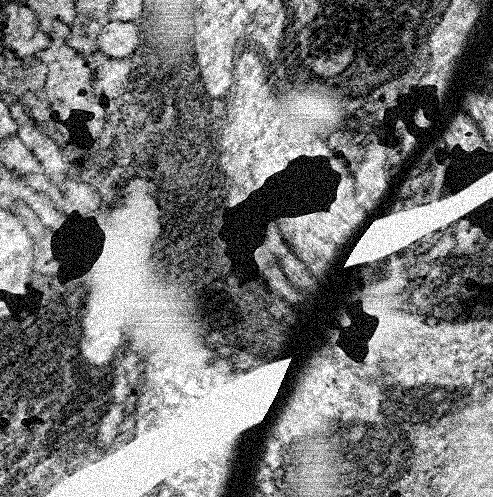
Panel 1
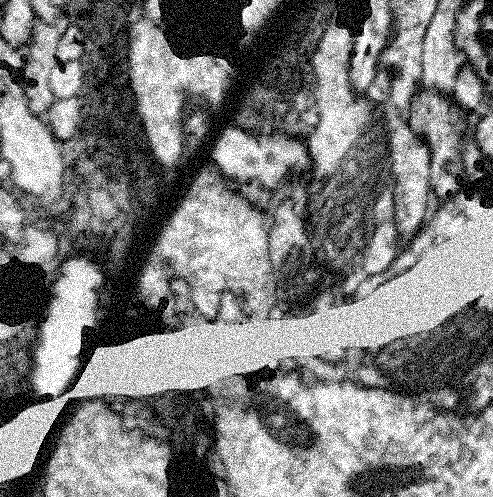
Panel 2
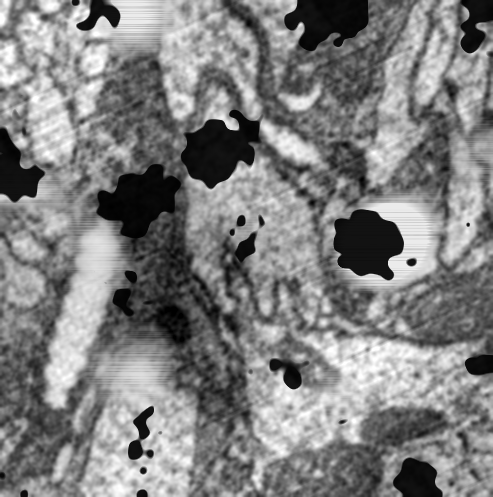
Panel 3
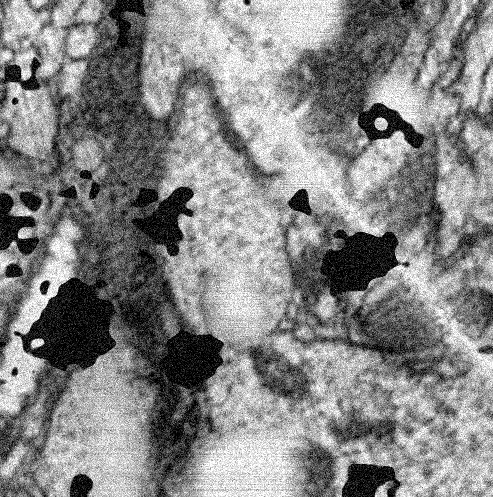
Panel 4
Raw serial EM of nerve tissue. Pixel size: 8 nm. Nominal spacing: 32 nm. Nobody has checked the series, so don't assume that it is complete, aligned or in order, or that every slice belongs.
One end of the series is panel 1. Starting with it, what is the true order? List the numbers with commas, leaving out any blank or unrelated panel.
1, 3, 2, 4

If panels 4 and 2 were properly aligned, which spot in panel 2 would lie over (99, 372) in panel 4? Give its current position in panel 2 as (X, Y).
(98, 429)

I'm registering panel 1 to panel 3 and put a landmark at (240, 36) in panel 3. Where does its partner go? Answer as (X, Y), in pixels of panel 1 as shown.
(268, 5)

